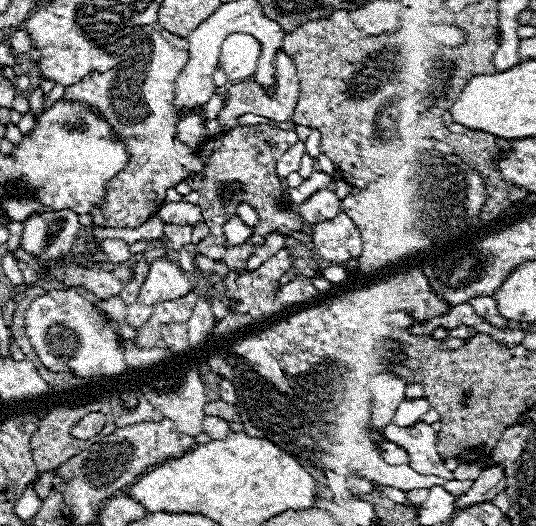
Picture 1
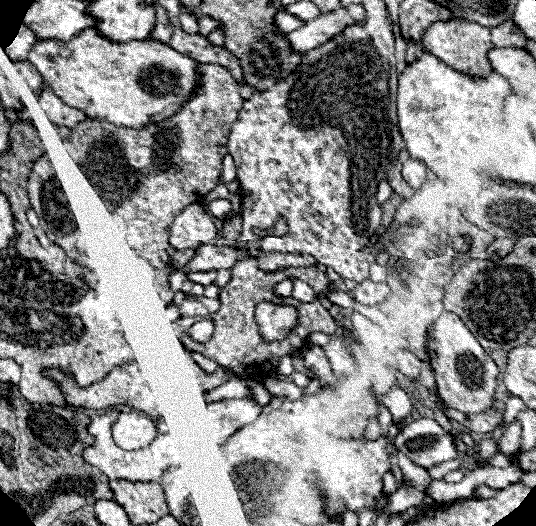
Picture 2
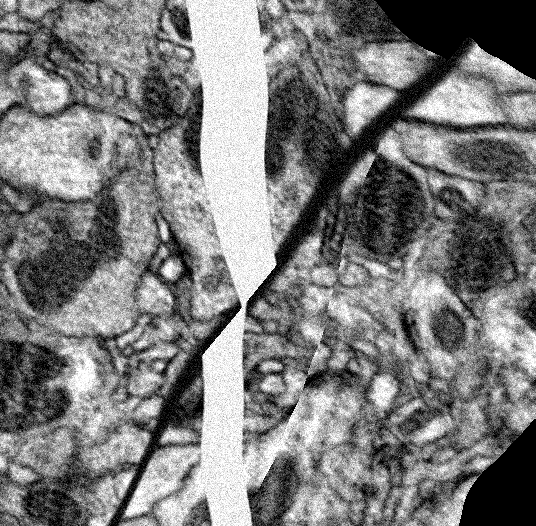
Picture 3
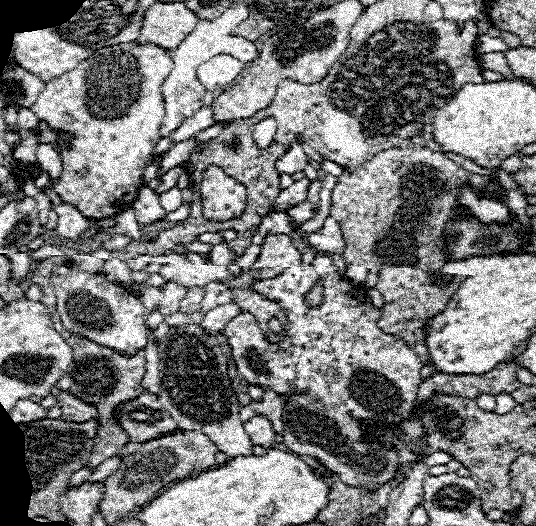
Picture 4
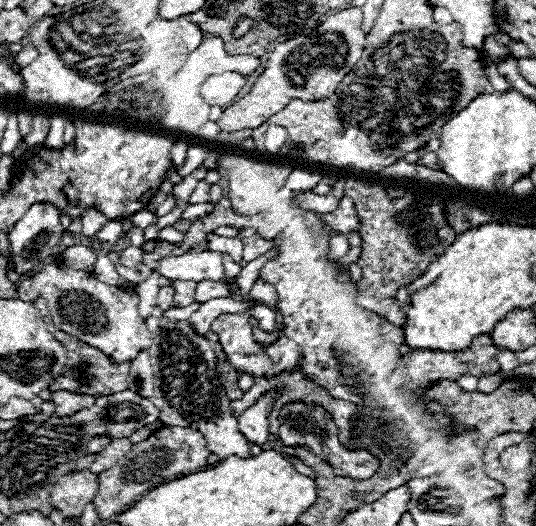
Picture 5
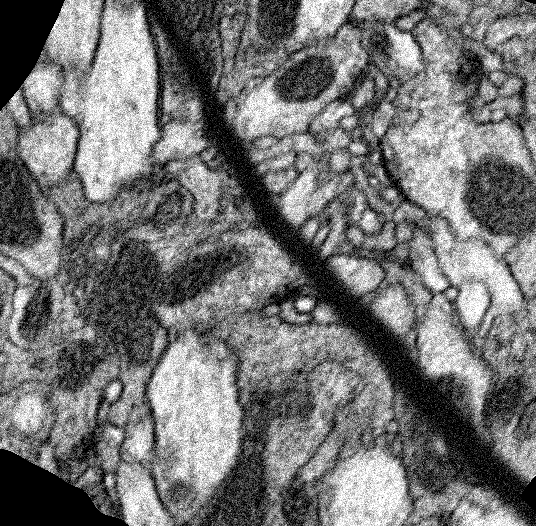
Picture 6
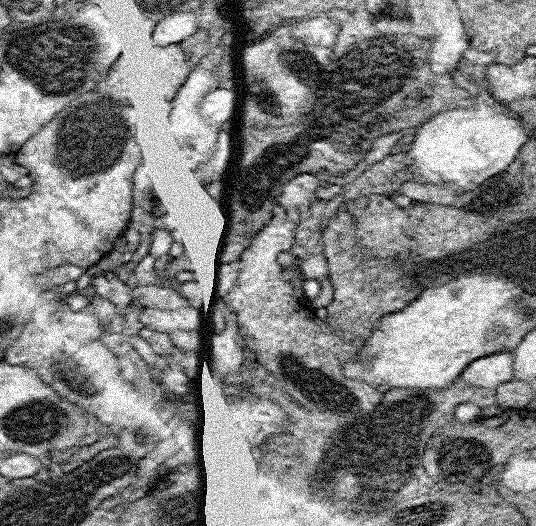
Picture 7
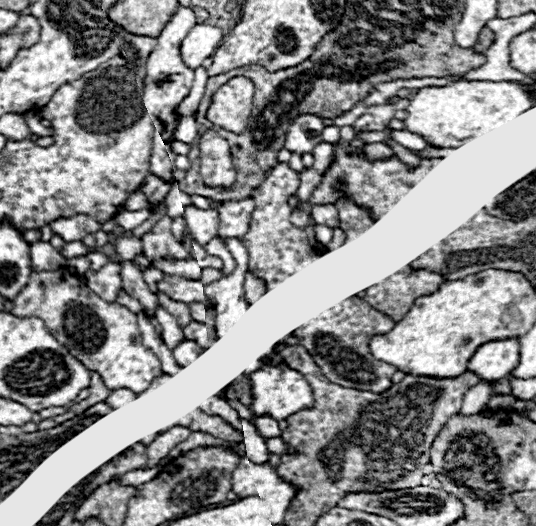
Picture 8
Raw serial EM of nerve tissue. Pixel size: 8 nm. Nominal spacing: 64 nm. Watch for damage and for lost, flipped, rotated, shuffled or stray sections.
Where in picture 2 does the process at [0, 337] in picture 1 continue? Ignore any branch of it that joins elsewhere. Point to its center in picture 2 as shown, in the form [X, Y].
[508, 445]

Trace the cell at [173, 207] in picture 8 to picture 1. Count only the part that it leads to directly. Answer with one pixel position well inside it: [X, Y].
[182, 212]

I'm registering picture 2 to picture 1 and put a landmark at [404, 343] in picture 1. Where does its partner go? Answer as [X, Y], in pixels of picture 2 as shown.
[248, 65]

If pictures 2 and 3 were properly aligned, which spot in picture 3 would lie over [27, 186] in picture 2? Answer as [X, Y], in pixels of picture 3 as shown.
[2, 273]

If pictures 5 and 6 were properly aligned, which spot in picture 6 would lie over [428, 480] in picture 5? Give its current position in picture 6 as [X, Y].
[61, 315]

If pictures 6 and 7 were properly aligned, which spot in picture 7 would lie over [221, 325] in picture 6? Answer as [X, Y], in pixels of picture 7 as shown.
[353, 349]

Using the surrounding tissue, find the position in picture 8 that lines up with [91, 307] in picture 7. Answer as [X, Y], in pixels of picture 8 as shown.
[112, 267]

